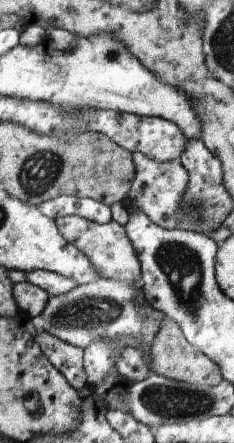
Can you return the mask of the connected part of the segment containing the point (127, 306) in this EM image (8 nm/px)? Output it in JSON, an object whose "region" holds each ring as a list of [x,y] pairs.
{"region":[[[100,279],[96,282],[91,282],[85,285],[77,285],[73,290],[67,294],[58,296],[50,296],[50,301],[46,305],[45,311],[41,315],[43,320],[43,331],[49,332],[52,336],[59,338],[62,342],[67,342],[75,347],[85,349],[90,347],[91,344],[101,340],[101,338],[117,338],[123,340],[125,344],[124,350],[131,348],[131,354],[122,354],[118,360],[118,370],[121,376],[129,378],[129,380],[143,381],[151,374],[147,370],[149,363],[143,356],[135,356],[141,354],[137,344],[152,344],[155,336],[162,328],[162,322],[166,320],[166,315],[159,310],[153,309],[145,299],[145,292],[142,290],[141,283],[135,283],[127,280],[114,280],[114,279]]]}

